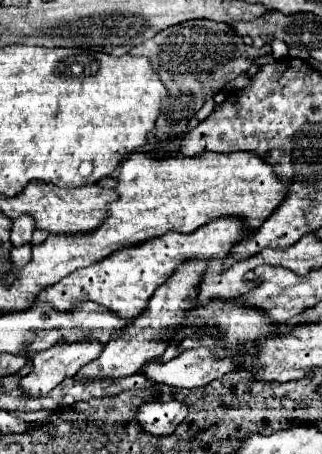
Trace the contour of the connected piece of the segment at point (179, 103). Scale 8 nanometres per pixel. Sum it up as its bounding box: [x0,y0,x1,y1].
[129,20,271,142]

